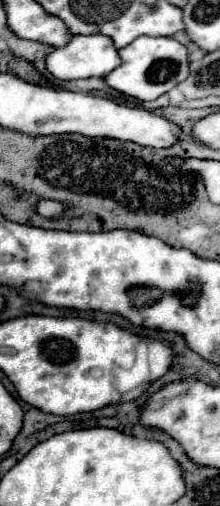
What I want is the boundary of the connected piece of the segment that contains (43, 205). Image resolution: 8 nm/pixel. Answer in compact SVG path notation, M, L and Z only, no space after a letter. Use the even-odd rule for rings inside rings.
M41 200L41 202L37 204L37 210L39 210L39 214L43 214L43 216L47 216L47 218L51 218L51 216L61 216L61 212L65 210L65 204L61 204L61 202L51 202L51 200Z

